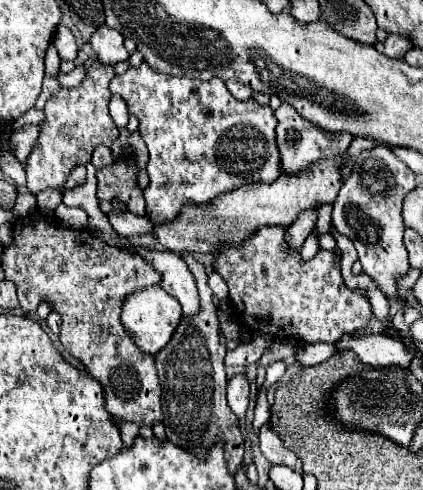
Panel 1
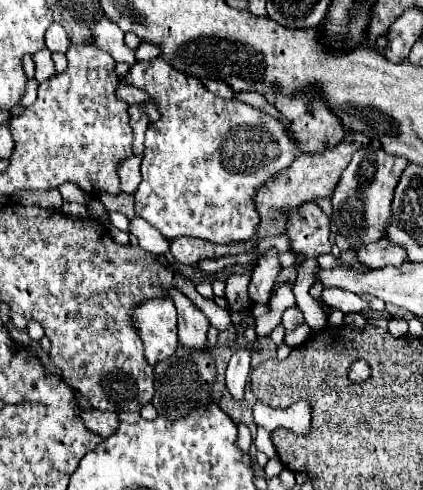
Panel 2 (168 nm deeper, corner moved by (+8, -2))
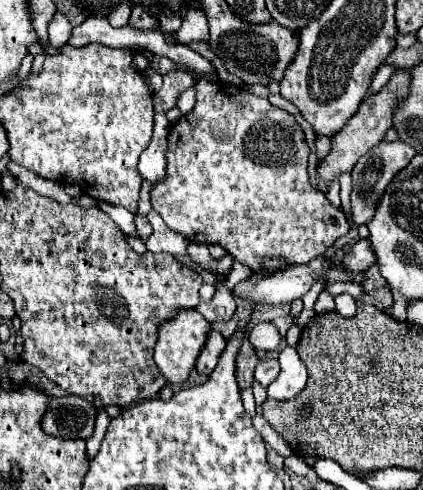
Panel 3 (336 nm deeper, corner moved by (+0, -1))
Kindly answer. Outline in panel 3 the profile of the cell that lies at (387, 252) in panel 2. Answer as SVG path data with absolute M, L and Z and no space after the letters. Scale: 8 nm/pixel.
M360 239L358 243L354 243L342 257L344 265L348 265L348 269L352 269L352 273L360 273L366 271L370 265L376 263L376 255L372 251L372 245L368 239Z

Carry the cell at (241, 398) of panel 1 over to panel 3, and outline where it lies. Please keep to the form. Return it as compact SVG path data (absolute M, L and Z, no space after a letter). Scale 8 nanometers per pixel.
M258 323L248 333L248 339L250 339L254 351L260 351L260 349L262 351L276 351L282 341L282 335L278 329L266 329L266 323Z

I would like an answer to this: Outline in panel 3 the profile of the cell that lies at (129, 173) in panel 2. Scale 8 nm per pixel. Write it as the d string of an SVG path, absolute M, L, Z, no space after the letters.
M166 115L154 117L154 133L152 133L152 141L150 145L142 151L140 161L138 161L138 171L142 175L142 179L156 183L160 179L164 179L164 169L166 169L166 137L168 137L168 127L170 121L166 119Z

